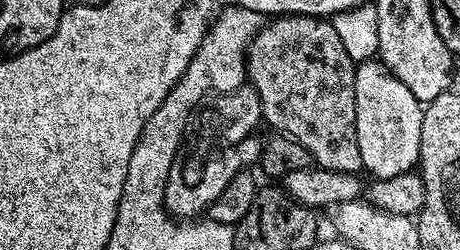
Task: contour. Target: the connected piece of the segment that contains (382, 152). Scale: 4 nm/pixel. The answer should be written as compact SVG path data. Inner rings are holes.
M378 59L366 60L355 69L355 109L357 146L361 146L363 167L372 177L394 178L418 165L424 105Z

